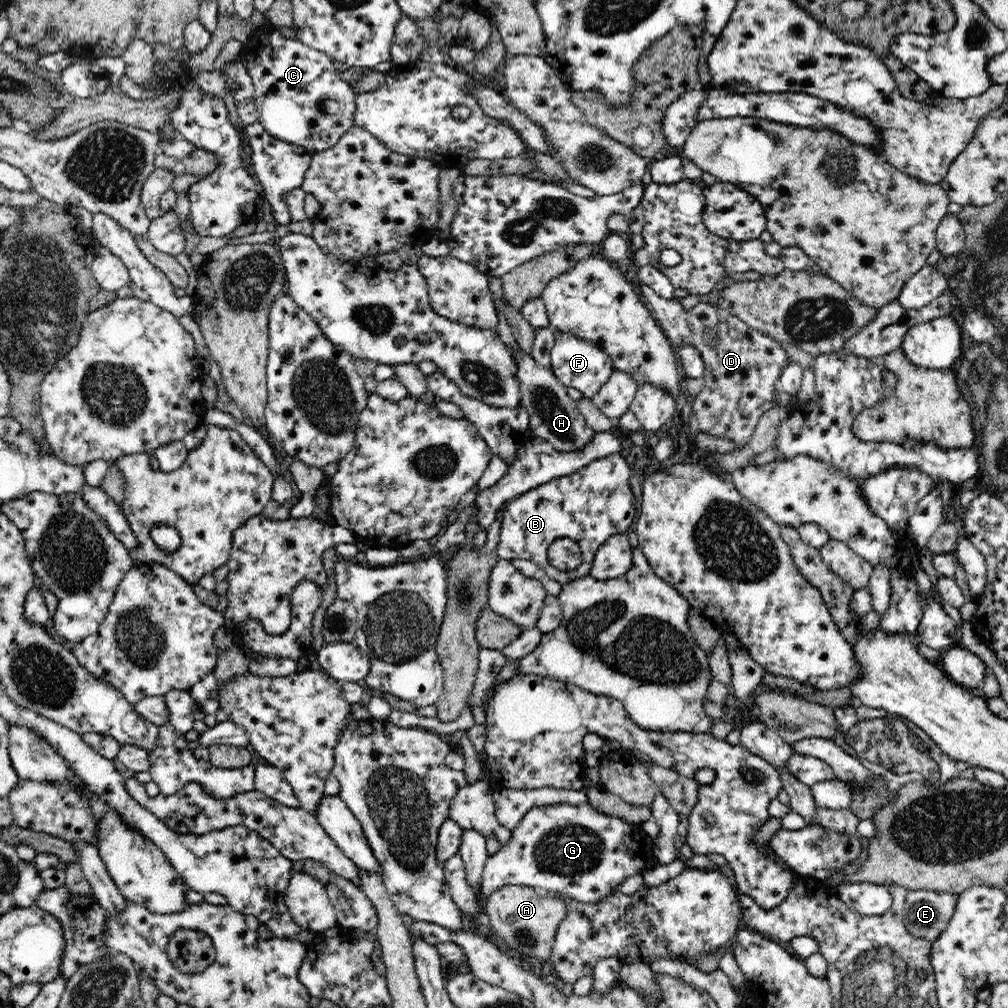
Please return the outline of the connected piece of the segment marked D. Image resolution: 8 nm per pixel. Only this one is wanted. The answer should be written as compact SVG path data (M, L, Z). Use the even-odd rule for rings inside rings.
M639 282L638 293L660 328L665 332L670 344L679 347L695 346L705 361L703 378L705 386L701 393L694 396L693 423L700 432L712 436L725 436L735 444L747 444L755 431L756 425L763 414L774 408L774 396L779 390L778 380L782 370L791 360L782 349L780 341L748 326L743 320L732 316L726 309L719 309L709 303L699 302L689 310L685 310L678 299L665 299L658 296L649 286Z

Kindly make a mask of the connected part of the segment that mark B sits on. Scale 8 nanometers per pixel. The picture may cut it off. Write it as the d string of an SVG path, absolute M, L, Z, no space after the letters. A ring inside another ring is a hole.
M620 453L592 461L590 464L580 468L574 474L560 476L550 483L540 485L539 488L530 490L520 497L507 503L502 518L502 528L500 532L500 543L497 546L497 554L500 559L516 563L519 559L530 560L551 579L557 580L561 585L568 584L575 578L580 578L589 574L592 568L598 548L611 536L626 534L634 525L638 516L638 502L632 489L630 489L630 477L633 471L626 463L626 459ZM558 538L571 538L578 544L581 551L582 563L574 570L562 571L552 568L548 561L548 548Z

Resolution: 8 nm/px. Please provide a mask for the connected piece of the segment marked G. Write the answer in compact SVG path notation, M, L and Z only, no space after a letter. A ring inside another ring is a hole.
M588 802L581 805L550 804L530 808L522 822L510 833L510 840L498 848L496 854L487 858L481 874L478 893L482 902L507 885L524 885L546 892L547 894L566 895L575 901L587 904L602 900L610 891L618 887L627 876L649 871L657 862L652 855L654 841L640 827L640 824L628 823L621 818L608 816L592 808Z

